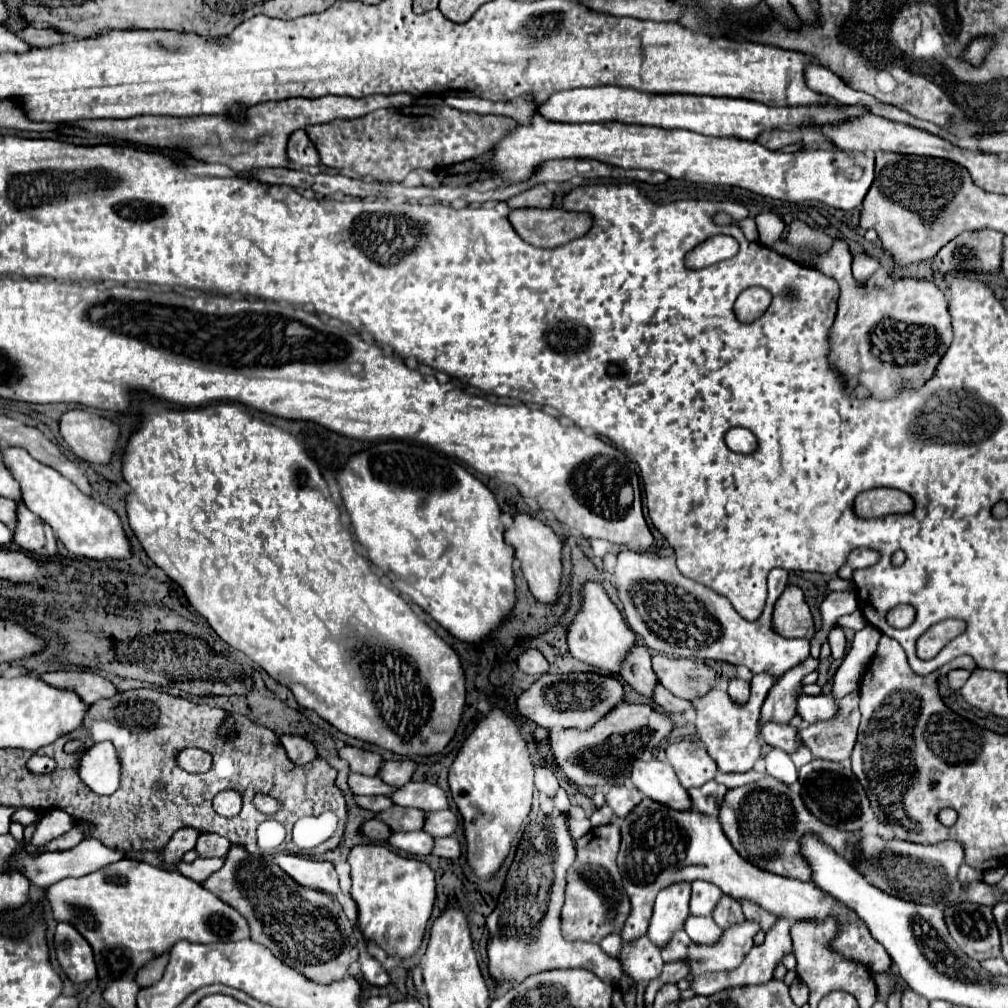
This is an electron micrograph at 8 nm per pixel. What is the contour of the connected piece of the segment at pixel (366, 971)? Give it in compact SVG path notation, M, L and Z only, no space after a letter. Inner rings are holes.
M365 946L359 952L359 966L361 966L361 978L367 984L373 984L373 986L387 986L389 984L389 974L381 968L381 964L377 960L367 956Z

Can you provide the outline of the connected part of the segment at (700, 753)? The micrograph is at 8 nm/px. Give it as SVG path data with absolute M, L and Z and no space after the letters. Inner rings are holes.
M681 740L671 744L665 752L667 762L673 766L679 782L687 790L693 786L703 786L717 772L717 764L709 758L705 746L699 742Z

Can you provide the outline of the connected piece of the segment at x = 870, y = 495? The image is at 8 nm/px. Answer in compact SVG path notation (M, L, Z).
M871 488L855 500L855 514L867 520L887 514L911 514L911 510L915 510L913 498L895 488Z

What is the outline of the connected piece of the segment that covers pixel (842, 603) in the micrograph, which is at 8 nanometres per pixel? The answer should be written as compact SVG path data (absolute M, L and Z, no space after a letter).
M829 592L821 604L827 604L827 606L821 606L823 608L823 612L821 612L823 624L821 624L821 630L817 630L813 640L811 640L811 656L815 656L815 658L819 658L821 644L827 642L827 636L829 636L835 620L839 616L854 612L859 606L857 596L853 596L851 592Z

